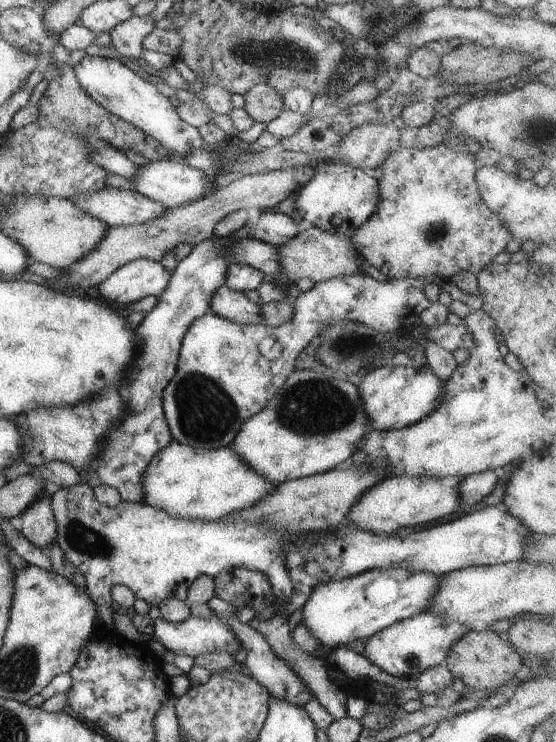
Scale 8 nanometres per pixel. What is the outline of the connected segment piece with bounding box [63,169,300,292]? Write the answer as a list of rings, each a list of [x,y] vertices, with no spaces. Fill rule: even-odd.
[[[293,169],[244,175],[225,187],[218,186],[214,192],[204,198],[173,209],[166,209],[163,215],[142,224],[110,227],[104,233],[98,246],[88,252],[87,257],[63,269],[63,276],[67,282],[66,288],[70,292],[85,292],[99,285],[107,276],[127,262],[136,259],[150,259],[160,263],[164,255],[179,244],[194,246],[202,241],[212,240],[214,226],[227,214],[240,210],[240,208],[269,210],[283,201],[290,193],[295,194],[300,188],[296,176],[298,174]]]

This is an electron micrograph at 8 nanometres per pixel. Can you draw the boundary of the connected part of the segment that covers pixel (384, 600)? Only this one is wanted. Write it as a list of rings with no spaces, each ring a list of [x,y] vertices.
[[[396,567],[364,571],[347,579],[319,584],[303,606],[302,623],[324,646],[347,646],[354,641],[365,640],[395,622],[416,616],[422,611],[426,612],[425,608],[435,594],[439,594],[439,576],[434,573],[416,572],[406,567]]]

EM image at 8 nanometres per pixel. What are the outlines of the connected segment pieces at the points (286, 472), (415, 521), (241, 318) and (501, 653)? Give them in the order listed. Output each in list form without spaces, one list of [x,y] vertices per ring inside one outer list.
[[[295,369],[292,371],[277,393],[268,399],[266,406],[254,416],[244,421],[230,447],[252,470],[271,483],[283,482],[325,473],[336,467],[346,465],[349,457],[355,453],[359,442],[366,433],[372,432],[369,418],[364,412],[363,402],[356,381],[344,382],[336,378],[322,376],[318,370]]]
[[[427,476],[384,477],[372,486],[351,506],[347,519],[349,524],[371,533],[394,535],[403,526],[424,526],[446,518],[454,512],[461,512],[461,498],[458,485],[460,477],[437,479]]]
[[[225,284],[215,290],[210,304],[212,313],[232,322],[255,325],[261,322],[260,307],[244,293],[229,289]]]
[[[490,628],[481,631],[471,630],[463,634],[459,641],[450,646],[444,663],[454,677],[464,682],[467,690],[478,689],[488,692],[516,678],[526,664],[525,657]]]

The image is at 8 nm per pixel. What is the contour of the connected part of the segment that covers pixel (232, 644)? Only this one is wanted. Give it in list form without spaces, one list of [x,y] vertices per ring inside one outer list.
[[[217,615],[201,619],[196,617],[188,617],[184,622],[171,623],[162,618],[154,620],[152,639],[158,640],[168,653],[176,653],[179,655],[190,655],[194,659],[197,656],[224,651],[232,653],[239,648],[240,642],[234,631],[221,620]]]

